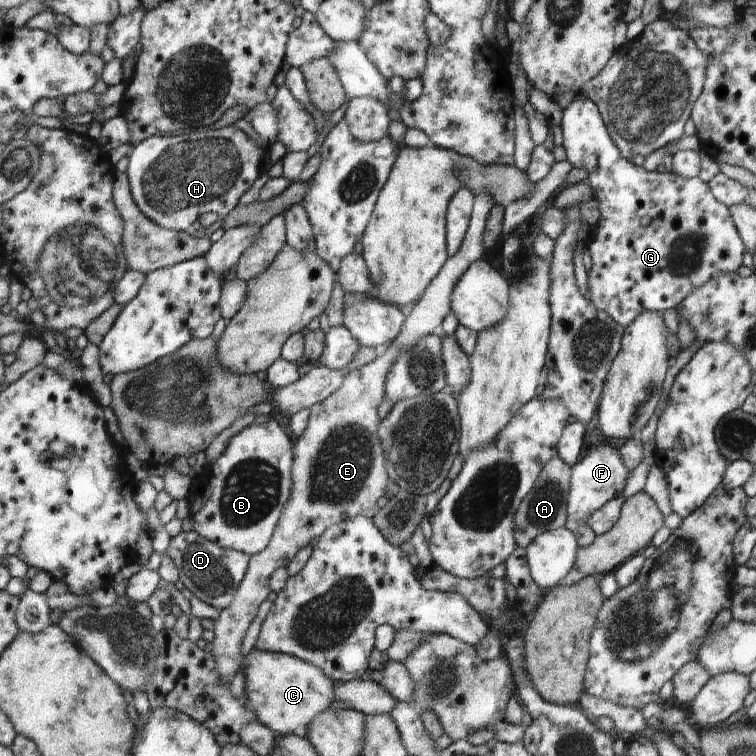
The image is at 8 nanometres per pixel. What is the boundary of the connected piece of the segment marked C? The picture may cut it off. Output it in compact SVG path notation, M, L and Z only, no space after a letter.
M252 648L244 656L245 689L243 695L250 700L256 721L264 723L274 734L296 734L306 730L312 718L334 705L334 682L320 667L304 659L282 652Z

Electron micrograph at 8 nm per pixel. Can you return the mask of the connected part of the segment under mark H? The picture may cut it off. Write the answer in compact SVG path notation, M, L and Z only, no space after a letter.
M236 125L223 128L184 131L177 135L152 135L139 142L128 152L128 177L130 192L140 212L160 228L184 232L200 215L216 213L221 219L228 216L238 200L262 174L263 149Z

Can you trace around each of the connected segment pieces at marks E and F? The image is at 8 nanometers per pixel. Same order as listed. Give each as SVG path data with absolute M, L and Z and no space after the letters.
M476 193L475 210L472 210L467 236L459 252L448 258L439 276L406 312L406 321L399 336L385 346L372 362L358 370L345 371L342 386L309 408L306 430L296 439L296 490L292 490L292 502L288 502L284 518L279 518L280 530L276 530L272 546L251 555L247 574L240 582L234 600L214 620L210 654L214 656L214 666L222 684L228 686L232 676L238 672L242 638L256 618L260 604L270 594L268 578L272 572L286 568L300 548L320 538L330 526L356 516L371 519L379 512L376 502L386 494L388 486L387 455L380 442L378 418L378 406L384 401L384 382L387 382L392 364L402 352L410 350L424 336L439 332L444 318L451 312L452 290L455 290L468 266L487 254L483 248L483 235L493 205L494 200L489 194Z
M608 444L597 447L572 468L572 484L571 492L568 494L565 527L575 534L580 547L584 548L595 542L597 536L588 526L588 518L604 504L616 498L618 494L622 494L626 478L628 478L628 469L624 466L623 458L620 458L620 451Z

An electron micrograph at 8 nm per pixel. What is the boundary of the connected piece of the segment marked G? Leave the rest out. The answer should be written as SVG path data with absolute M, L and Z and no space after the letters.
M576 97L572 100L572 104L562 110L560 128L566 159L572 167L588 172L587 182L592 187L593 198L600 202L600 218L593 227L594 237L586 244L592 258L592 267L588 271L590 291L587 293L599 311L611 315L620 326L630 326L640 317L642 310L663 313L677 308L688 294L713 277L738 272L746 244L736 230L731 210L712 194L708 183L700 177L687 179L668 171L646 171L630 160L622 160L623 154L612 142L606 121L592 99Z

